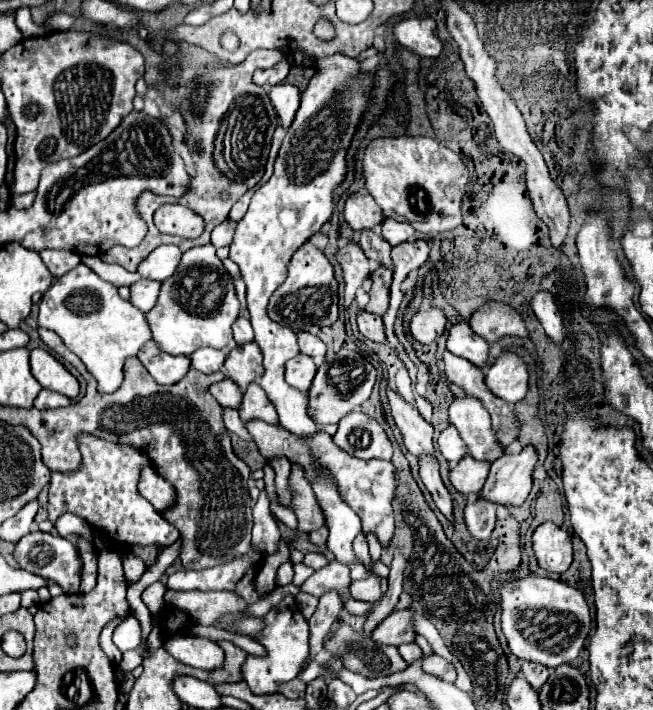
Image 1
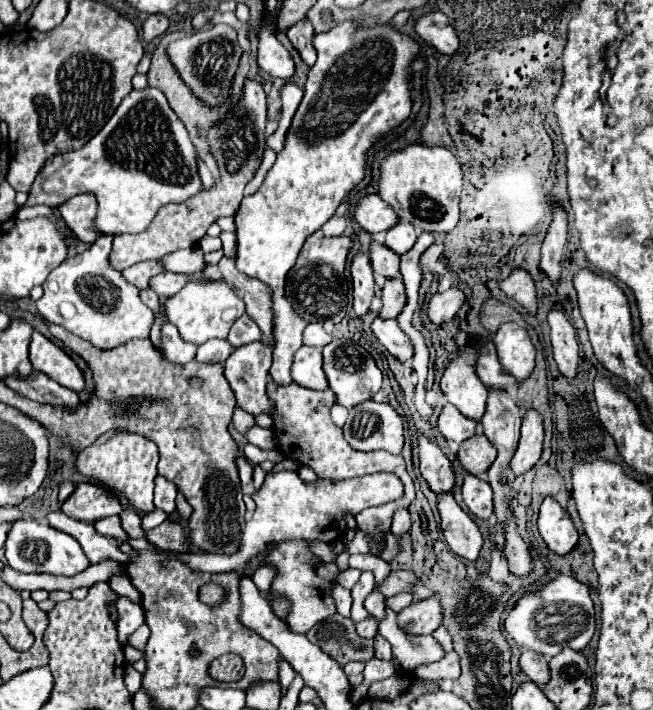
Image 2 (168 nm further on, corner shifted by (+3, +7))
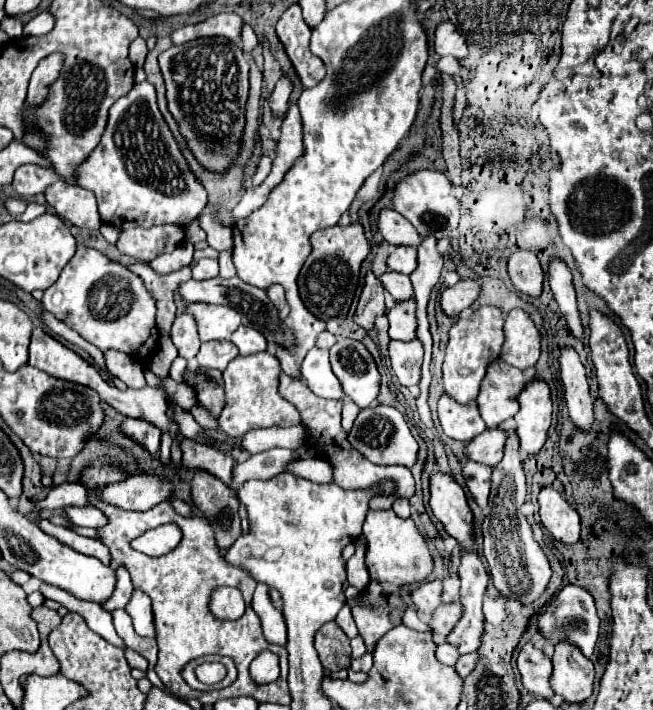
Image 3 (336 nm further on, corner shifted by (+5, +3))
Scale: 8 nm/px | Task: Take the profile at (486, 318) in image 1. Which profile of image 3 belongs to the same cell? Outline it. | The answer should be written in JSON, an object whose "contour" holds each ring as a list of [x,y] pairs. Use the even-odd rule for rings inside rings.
{"contour":[[[517,251],[509,257],[509,277],[513,287],[529,297],[541,295],[543,269],[531,251]]]}

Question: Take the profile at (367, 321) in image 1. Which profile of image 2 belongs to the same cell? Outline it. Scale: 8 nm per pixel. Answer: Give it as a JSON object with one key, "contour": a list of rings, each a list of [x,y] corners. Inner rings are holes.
{"contour":[[[377,317],[373,321],[373,333],[381,341],[381,345],[401,363],[409,363],[413,359],[413,343],[397,321],[385,321]]]}

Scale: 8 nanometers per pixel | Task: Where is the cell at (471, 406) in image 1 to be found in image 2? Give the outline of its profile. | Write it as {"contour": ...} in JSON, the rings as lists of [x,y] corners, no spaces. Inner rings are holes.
{"contour":[[[461,345],[457,355],[445,367],[441,389],[447,395],[447,401],[453,403],[461,413],[465,413],[465,417],[473,417],[475,421],[479,421],[485,413],[487,389],[475,371],[475,361],[477,345]]]}

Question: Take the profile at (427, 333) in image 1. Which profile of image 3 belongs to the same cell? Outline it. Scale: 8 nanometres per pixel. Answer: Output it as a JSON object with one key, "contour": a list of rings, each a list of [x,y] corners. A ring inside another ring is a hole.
{"contour":[[[473,279],[459,281],[457,285],[445,289],[443,295],[441,295],[441,309],[443,309],[443,313],[447,317],[457,317],[461,311],[471,307],[471,303],[477,299],[479,291],[481,289],[479,289],[479,285]]]}

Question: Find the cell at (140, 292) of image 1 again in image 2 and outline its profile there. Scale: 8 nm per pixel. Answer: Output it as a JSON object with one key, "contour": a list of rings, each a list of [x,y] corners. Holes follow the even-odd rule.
{"contour":[[[161,273],[161,275],[157,275],[157,277],[151,279],[149,287],[161,299],[167,299],[167,297],[175,295],[177,291],[181,291],[187,281],[197,281],[197,277],[195,275],[179,275],[179,273]]]}

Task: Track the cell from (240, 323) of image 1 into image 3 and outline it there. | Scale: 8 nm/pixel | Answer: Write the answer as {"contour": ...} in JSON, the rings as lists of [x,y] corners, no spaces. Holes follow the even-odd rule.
{"contour":[[[241,325],[241,327],[229,337],[229,341],[231,341],[233,345],[237,345],[237,349],[239,349],[241,355],[251,355],[251,353],[265,351],[265,345],[267,345],[265,337],[263,337],[257,329],[251,329],[251,327],[245,327],[245,325]]]}

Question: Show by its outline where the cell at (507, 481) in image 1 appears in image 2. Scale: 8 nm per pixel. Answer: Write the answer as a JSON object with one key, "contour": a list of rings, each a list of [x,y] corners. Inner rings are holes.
{"contour":[[[529,409],[523,417],[521,439],[519,439],[515,457],[511,461],[511,469],[515,475],[529,471],[539,461],[543,451],[543,437],[545,437],[543,417],[535,409]]]}

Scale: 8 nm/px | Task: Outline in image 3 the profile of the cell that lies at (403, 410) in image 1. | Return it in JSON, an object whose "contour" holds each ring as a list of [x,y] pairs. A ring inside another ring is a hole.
{"contour":[[[433,471],[429,477],[429,505],[433,515],[445,525],[447,533],[455,537],[463,547],[471,547],[473,539],[473,515],[465,499],[465,491],[449,473]]]}

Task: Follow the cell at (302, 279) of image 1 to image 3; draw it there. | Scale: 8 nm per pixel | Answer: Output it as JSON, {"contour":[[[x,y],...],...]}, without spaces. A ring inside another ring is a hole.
{"contour":[[[353,223],[349,227],[329,227],[323,231],[317,231],[311,235],[311,255],[307,257],[301,273],[299,273],[299,295],[309,309],[319,319],[333,319],[333,317],[345,317],[349,311],[349,305],[353,301],[357,281],[359,281],[359,267],[363,259],[369,255],[369,241],[363,235],[363,227],[359,223]]]}

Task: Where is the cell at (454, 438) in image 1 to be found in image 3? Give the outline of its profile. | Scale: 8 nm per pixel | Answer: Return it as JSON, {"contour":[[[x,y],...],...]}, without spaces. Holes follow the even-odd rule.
{"contour":[[[443,395],[439,399],[439,421],[447,437],[469,443],[473,437],[485,431],[485,421],[479,417],[477,403],[471,401],[467,405],[459,405],[451,397]]]}

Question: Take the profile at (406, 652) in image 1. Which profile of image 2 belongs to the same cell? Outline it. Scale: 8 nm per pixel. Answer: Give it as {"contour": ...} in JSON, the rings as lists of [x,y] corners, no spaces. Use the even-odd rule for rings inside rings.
{"contour":[[[387,606],[385,610],[385,619],[379,623],[379,633],[393,647],[393,663],[397,671],[411,671],[423,663],[439,661],[445,655],[435,637],[415,637],[403,633],[397,627],[397,614]]]}

